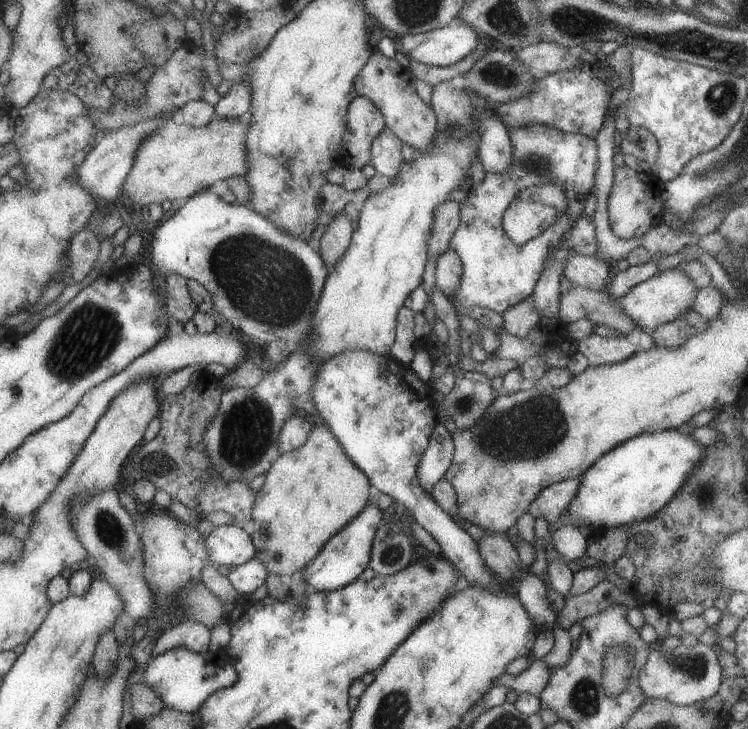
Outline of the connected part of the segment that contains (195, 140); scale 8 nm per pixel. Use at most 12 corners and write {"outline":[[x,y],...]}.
{"outline":[[247,119],[164,121],[121,188],[129,209],[244,175]]}

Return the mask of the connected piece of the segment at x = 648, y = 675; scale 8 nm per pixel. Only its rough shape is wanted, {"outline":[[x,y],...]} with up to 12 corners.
{"outline":[[703,643],[652,647],[640,669],[648,699],[691,705],[723,681]]}

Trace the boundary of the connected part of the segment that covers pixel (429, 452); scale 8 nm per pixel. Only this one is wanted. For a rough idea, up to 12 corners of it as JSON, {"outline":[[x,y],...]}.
{"outline":[[438,422],[417,468],[429,493],[453,463],[455,444]]}

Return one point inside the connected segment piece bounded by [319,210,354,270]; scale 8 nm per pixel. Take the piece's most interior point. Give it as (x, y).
(335, 242)

